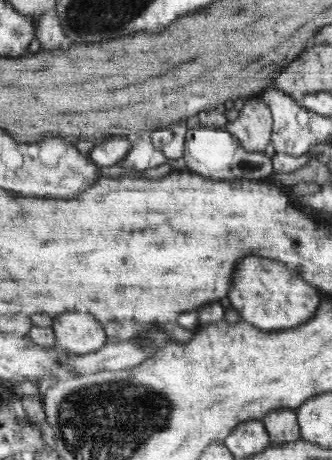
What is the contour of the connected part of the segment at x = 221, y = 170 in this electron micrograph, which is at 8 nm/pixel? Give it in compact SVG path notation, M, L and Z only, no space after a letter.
M199 126L187 130L183 156L186 170L209 179L266 179L273 174L271 158L262 152L248 152L226 128Z

